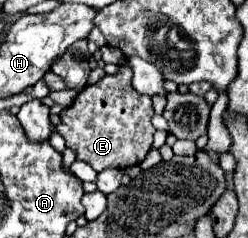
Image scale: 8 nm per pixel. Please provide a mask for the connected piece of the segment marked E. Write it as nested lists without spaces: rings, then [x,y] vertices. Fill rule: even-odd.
[[[118,63],[118,71],[114,75],[104,75],[98,83],[84,87],[76,101],[62,109],[60,123],[54,127],[66,141],[66,147],[76,153],[78,161],[88,163],[94,171],[104,169],[126,169],[144,161],[146,153],[152,149],[152,137],[156,129],[150,119],[152,99],[134,91],[132,87],[132,71],[130,63]]]

